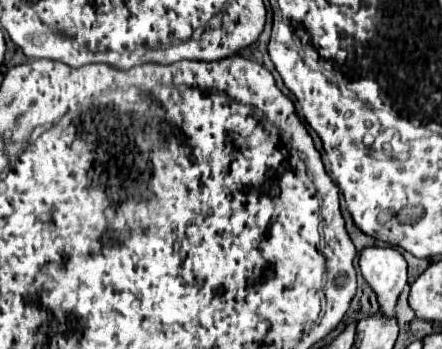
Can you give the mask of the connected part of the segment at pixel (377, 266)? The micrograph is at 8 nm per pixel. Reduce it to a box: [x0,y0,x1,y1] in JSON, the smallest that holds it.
[360,246,406,316]

